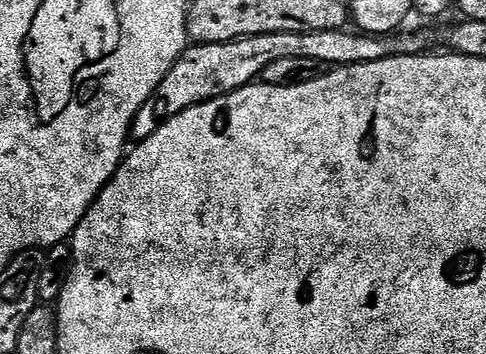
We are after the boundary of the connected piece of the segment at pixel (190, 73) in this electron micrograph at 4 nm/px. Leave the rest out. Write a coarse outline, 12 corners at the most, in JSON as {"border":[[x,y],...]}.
{"border":[[281,34],[193,44],[156,90],[173,117],[251,85]]}

